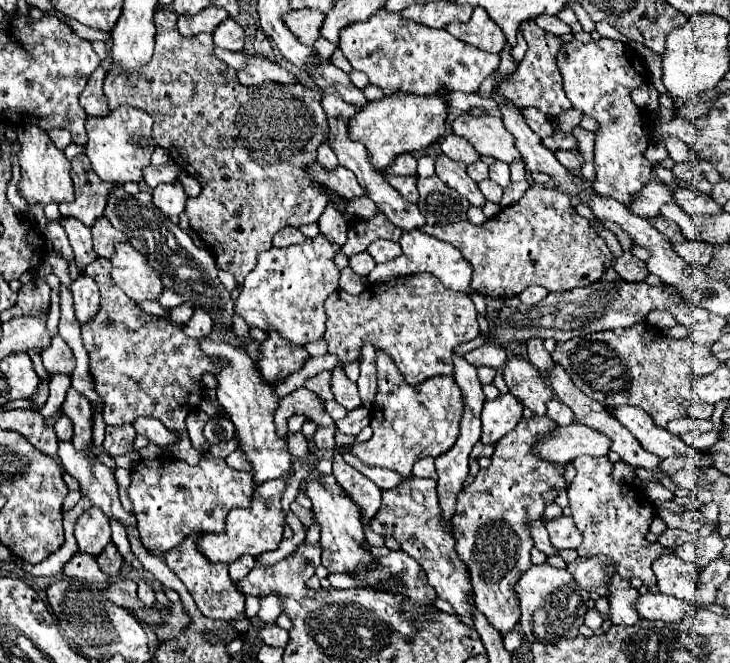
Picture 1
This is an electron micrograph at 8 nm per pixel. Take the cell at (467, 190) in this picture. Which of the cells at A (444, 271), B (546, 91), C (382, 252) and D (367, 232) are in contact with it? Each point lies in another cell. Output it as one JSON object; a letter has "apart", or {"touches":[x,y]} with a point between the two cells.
{"A":"apart","B":"apart","C":"apart","D":"apart"}

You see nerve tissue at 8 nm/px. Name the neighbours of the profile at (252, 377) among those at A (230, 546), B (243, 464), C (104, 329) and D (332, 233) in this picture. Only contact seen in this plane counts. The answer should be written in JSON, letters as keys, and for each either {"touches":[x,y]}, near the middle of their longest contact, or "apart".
{"A":{"touches":[275,478]},"B":{"touches":[247,458]},"C":{"touches":[206,356]},"D":"apart"}

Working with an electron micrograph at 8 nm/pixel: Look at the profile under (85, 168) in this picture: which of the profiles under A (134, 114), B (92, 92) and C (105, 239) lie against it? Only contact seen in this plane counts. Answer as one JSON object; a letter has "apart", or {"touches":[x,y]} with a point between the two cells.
{"A":{"touches":[96,172]},"B":"apart","C":{"touches":[96,219]}}

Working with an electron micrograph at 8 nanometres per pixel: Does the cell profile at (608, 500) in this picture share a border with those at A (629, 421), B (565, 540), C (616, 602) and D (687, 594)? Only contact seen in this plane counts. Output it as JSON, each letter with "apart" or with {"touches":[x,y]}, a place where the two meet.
{"A":"apart","B":{"touches":[578,531]},"C":{"touches":[622,575]},"D":{"touches":[652,564]}}

